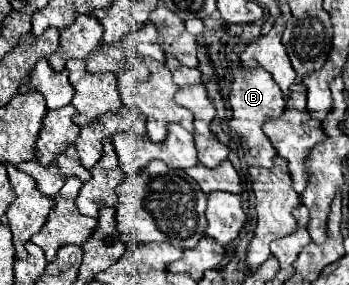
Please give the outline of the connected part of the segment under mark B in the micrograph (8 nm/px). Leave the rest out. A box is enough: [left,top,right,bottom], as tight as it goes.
[229,63,285,167]

